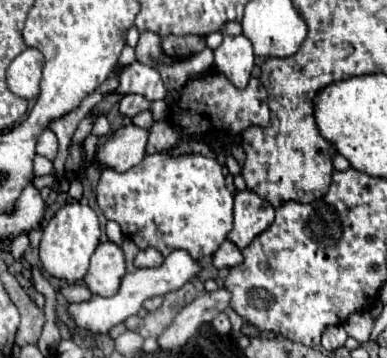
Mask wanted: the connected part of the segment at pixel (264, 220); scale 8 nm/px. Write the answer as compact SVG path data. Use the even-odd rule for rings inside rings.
M240 191L234 197L234 227L228 233L228 239L234 241L240 249L252 243L274 221L274 207L258 197L254 191Z

